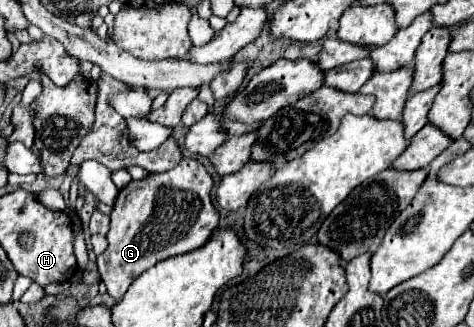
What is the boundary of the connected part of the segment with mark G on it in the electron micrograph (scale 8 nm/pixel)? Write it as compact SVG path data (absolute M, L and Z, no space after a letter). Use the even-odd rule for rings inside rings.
M184 158L176 168L162 174L148 174L144 180L132 180L126 188L120 190L114 208L112 222L108 232L108 248L98 256L98 276L106 284L108 294L114 300L120 300L126 294L128 286L148 268L176 254L184 254L188 250L196 250L208 242L212 232L218 227L219 215L212 204L210 192L214 188L214 178L206 170L206 166L194 158Z

